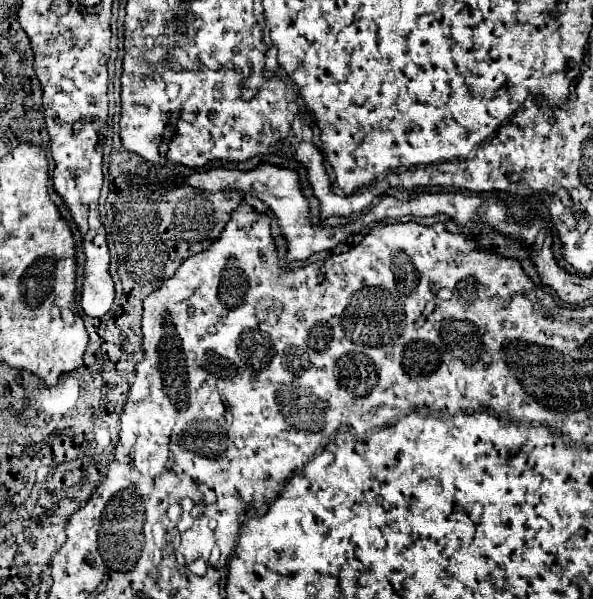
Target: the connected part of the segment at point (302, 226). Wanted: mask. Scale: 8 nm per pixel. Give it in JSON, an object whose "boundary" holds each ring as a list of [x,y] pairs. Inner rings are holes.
{"boundary":[[[262,164],[254,170],[240,172],[240,170],[226,170],[226,168],[212,168],[212,170],[196,170],[186,178],[186,184],[206,190],[206,192],[220,192],[220,190],[242,190],[250,192],[252,196],[260,198],[266,202],[266,206],[272,210],[276,216],[276,222],[280,226],[282,236],[288,242],[288,252],[286,252],[286,262],[290,260],[308,260],[312,254],[322,252],[322,250],[332,250],[340,242],[344,242],[348,236],[356,234],[358,220],[346,226],[338,228],[322,228],[322,226],[312,226],[308,222],[308,200],[302,196],[302,188],[298,182],[298,174],[294,170],[278,168],[278,166],[268,166]]]}

